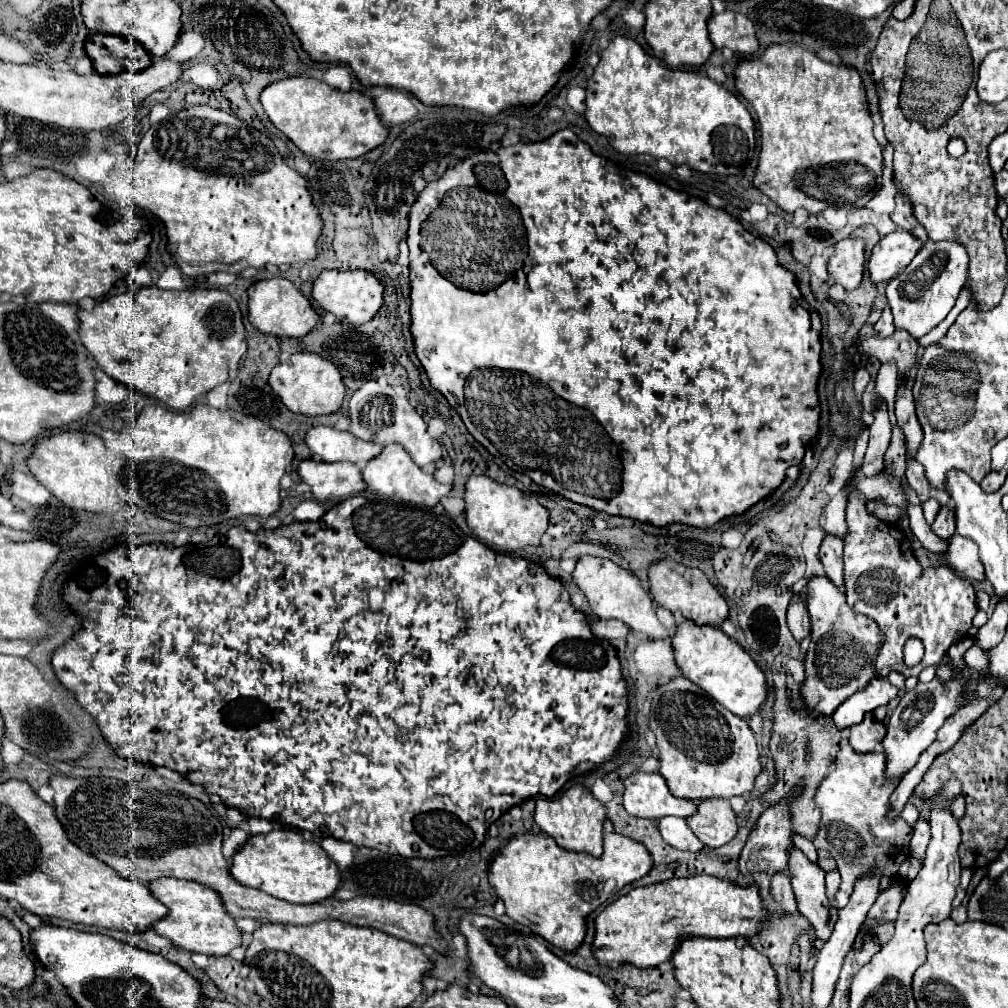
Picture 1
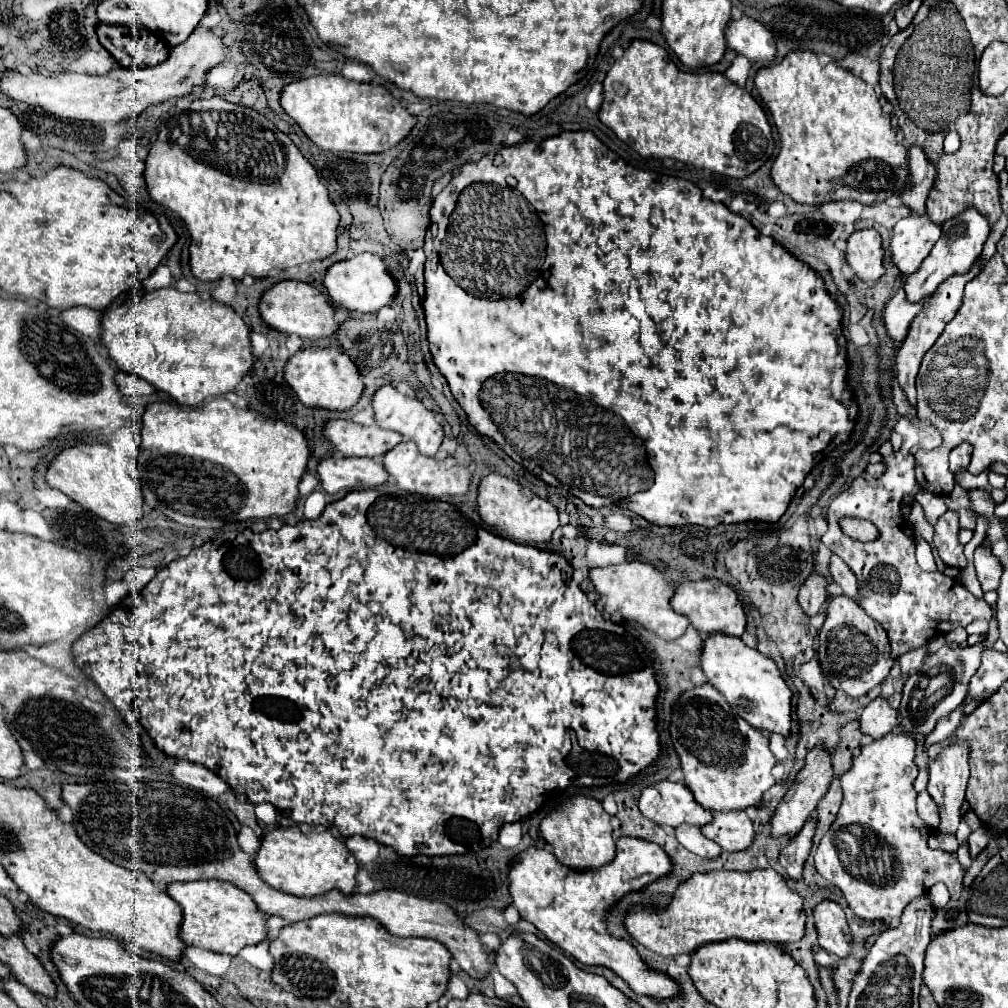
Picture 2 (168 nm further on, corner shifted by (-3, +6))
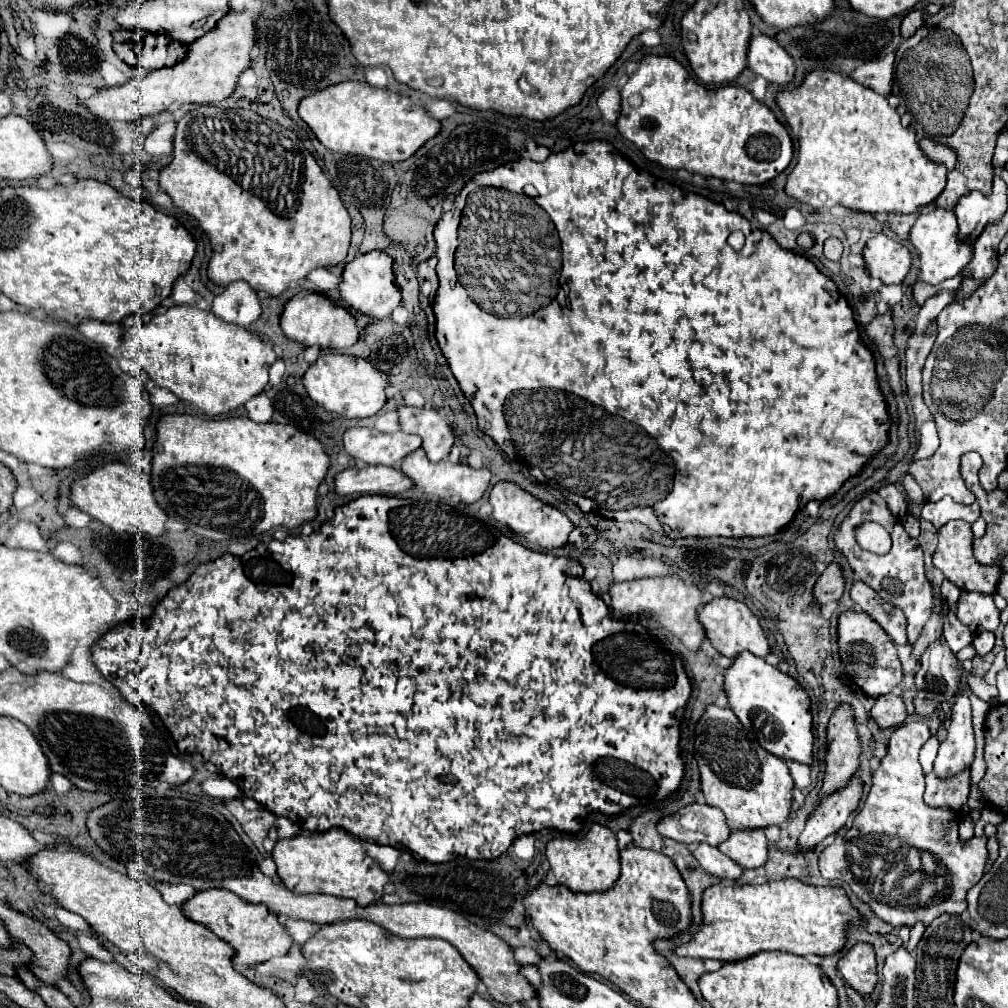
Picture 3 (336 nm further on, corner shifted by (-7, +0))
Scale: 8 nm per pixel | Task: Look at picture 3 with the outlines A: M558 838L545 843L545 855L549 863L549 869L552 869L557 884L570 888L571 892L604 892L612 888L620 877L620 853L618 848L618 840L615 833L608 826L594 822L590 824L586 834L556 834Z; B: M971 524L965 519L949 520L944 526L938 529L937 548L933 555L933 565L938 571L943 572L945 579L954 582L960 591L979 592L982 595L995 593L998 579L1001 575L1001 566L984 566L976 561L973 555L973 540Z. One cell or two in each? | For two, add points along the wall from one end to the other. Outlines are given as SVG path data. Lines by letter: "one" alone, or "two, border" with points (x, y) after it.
A: one
B: one

